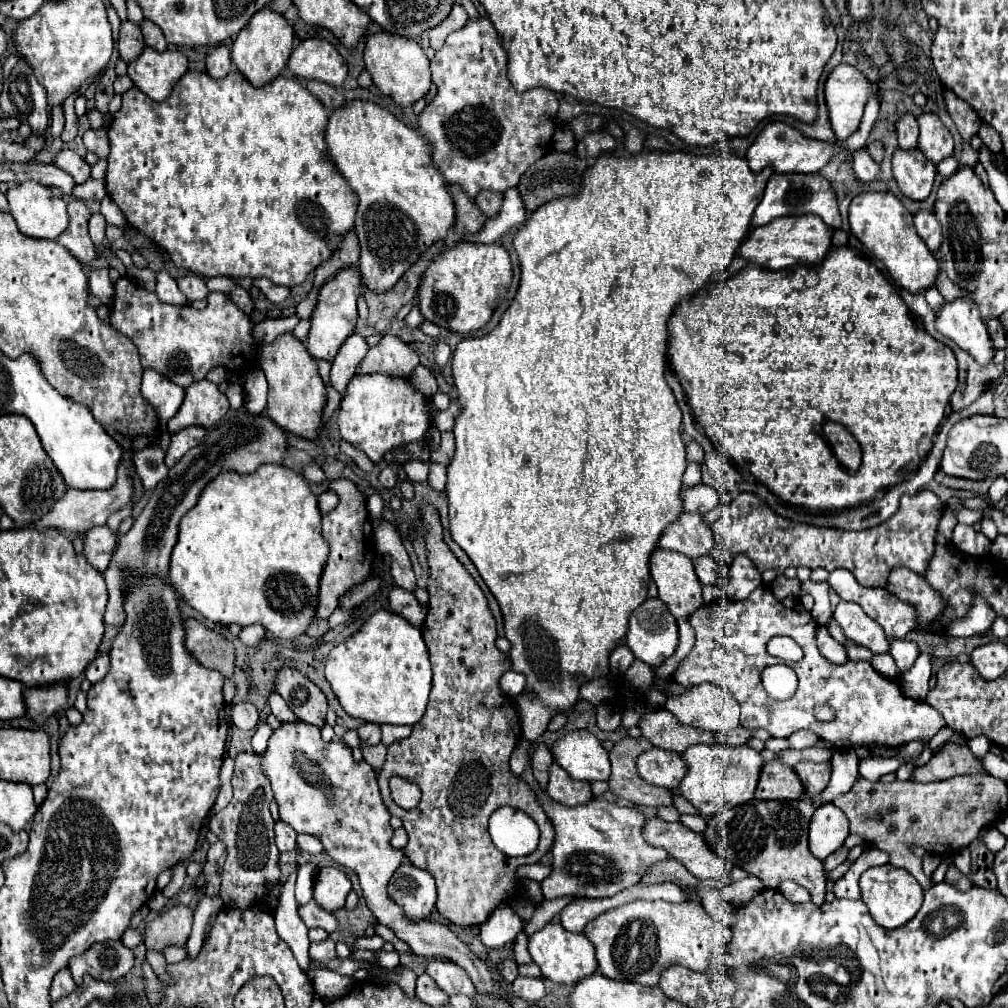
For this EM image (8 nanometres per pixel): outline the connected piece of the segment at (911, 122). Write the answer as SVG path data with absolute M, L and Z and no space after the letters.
M910 112L900 114L896 122L896 136L898 136L898 146L902 148L914 148L918 144L918 124Z

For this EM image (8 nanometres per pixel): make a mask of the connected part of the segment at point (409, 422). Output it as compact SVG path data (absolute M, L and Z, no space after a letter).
M378 374L354 376L346 386L346 392L342 394L338 412L338 428L342 440L364 452L374 464L380 464L386 452L396 450L402 444L424 440L430 424L432 422L424 396L416 392L404 378Z

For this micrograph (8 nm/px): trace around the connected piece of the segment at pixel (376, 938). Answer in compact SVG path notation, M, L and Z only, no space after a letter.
M375 934L372 937L358 937L354 942L354 950L381 950L383 945L385 944L385 940L381 938L379 935Z

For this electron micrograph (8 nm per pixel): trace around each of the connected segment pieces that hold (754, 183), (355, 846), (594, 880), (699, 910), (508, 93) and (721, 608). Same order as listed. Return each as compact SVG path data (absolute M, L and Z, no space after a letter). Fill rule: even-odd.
M602 152L594 166L586 168L582 174L580 190L576 194L542 204L542 208L528 216L522 230L516 232L514 248L520 260L520 286L516 296L492 332L480 338L464 338L454 350L452 376L462 412L456 416L456 452L448 464L446 494L450 532L460 548L470 556L502 608L506 638L512 642L512 670L526 674L526 688L538 694L536 700L530 700L524 694L514 698L518 700L522 716L522 734L532 742L546 730L554 712L568 712L580 700L580 680L576 680L576 676L592 680L592 676L608 674L608 656L616 648L616 642L626 634L630 612L646 598L650 556L656 550L662 532L684 512L682 476L686 470L686 448L680 432L682 414L664 380L668 338L666 322L680 300L700 290L712 274L730 266L736 248L752 228L754 210L762 200L764 186L772 174L774 168L764 168L754 174L748 160L736 154L690 156L686 152L646 152L618 156L614 152Z
M304 720L282 722L268 740L266 750L260 754L262 772L272 784L272 792L280 810L280 820L290 824L298 834L316 836L332 860L350 868L362 886L364 898L372 914L380 924L386 924L394 934L404 940L414 954L440 956L462 966L478 992L498 994L504 998L504 990L492 980L488 966L468 950L468 946L444 924L420 920L418 924L406 920L402 910L388 898L388 880L394 870L406 858L404 850L396 850L390 844L392 828L390 814L382 804L376 772L366 762L356 762L346 744L324 742L320 728L306 724Z
M546 786L540 788L542 794L538 794L536 798L554 826L554 842L550 850L552 870L544 878L546 900L558 896L614 896L616 892L634 886L650 864L668 858L666 850L654 848L642 838L642 826L646 818L634 808L610 804L598 798L592 798L588 804L578 804L570 808L560 802L554 802L546 794Z
M688 898L680 904L666 900L634 900L602 912L586 924L582 934L596 948L598 970L602 976L656 986L660 974L668 966L680 964L698 972L708 968L710 960L716 956L712 926L712 918L698 900Z
M488 18L468 20L464 28L452 32L446 44L436 52L430 62L432 78L436 78L438 94L426 104L418 116L418 130L432 146L432 162L448 184L460 184L470 200L482 190L508 190L518 184L520 176L542 158L548 150L550 138L556 128L556 94L546 88L532 88L518 94L508 80L508 56L502 46L498 30Z
M758 586L746 600L724 598L724 600L700 606L694 614L688 616L688 622L696 632L696 644L694 644L692 652L676 668L676 672L672 674L672 680L684 688L704 684L704 682L714 682L714 684L726 688L728 692L732 692L732 696L738 700L738 704L742 708L740 726L744 726L744 728L764 728L774 738L786 738L792 732L804 728L804 730L812 730L824 742L830 742L834 750L842 750L842 748L856 748L856 746L898 748L912 740L920 740L926 744L944 726L944 718L936 708L928 706L922 700L912 700L912 698L904 696L898 682L876 672L868 660L856 660L856 662L848 660L844 664L828 662L820 654L816 645L818 624L812 620L810 612L806 608L802 608L800 598L796 598L796 596L778 600L770 586ZM780 634L790 636L804 650L804 658L800 662L792 664L794 672L798 674L798 690L792 700L784 700L784 702L768 698L768 694L764 692L762 682L760 682L760 674L766 666L784 662L766 652L766 642L770 642L770 638L780 636ZM816 704L828 704L834 710L834 718L830 722L820 722L814 716Z

